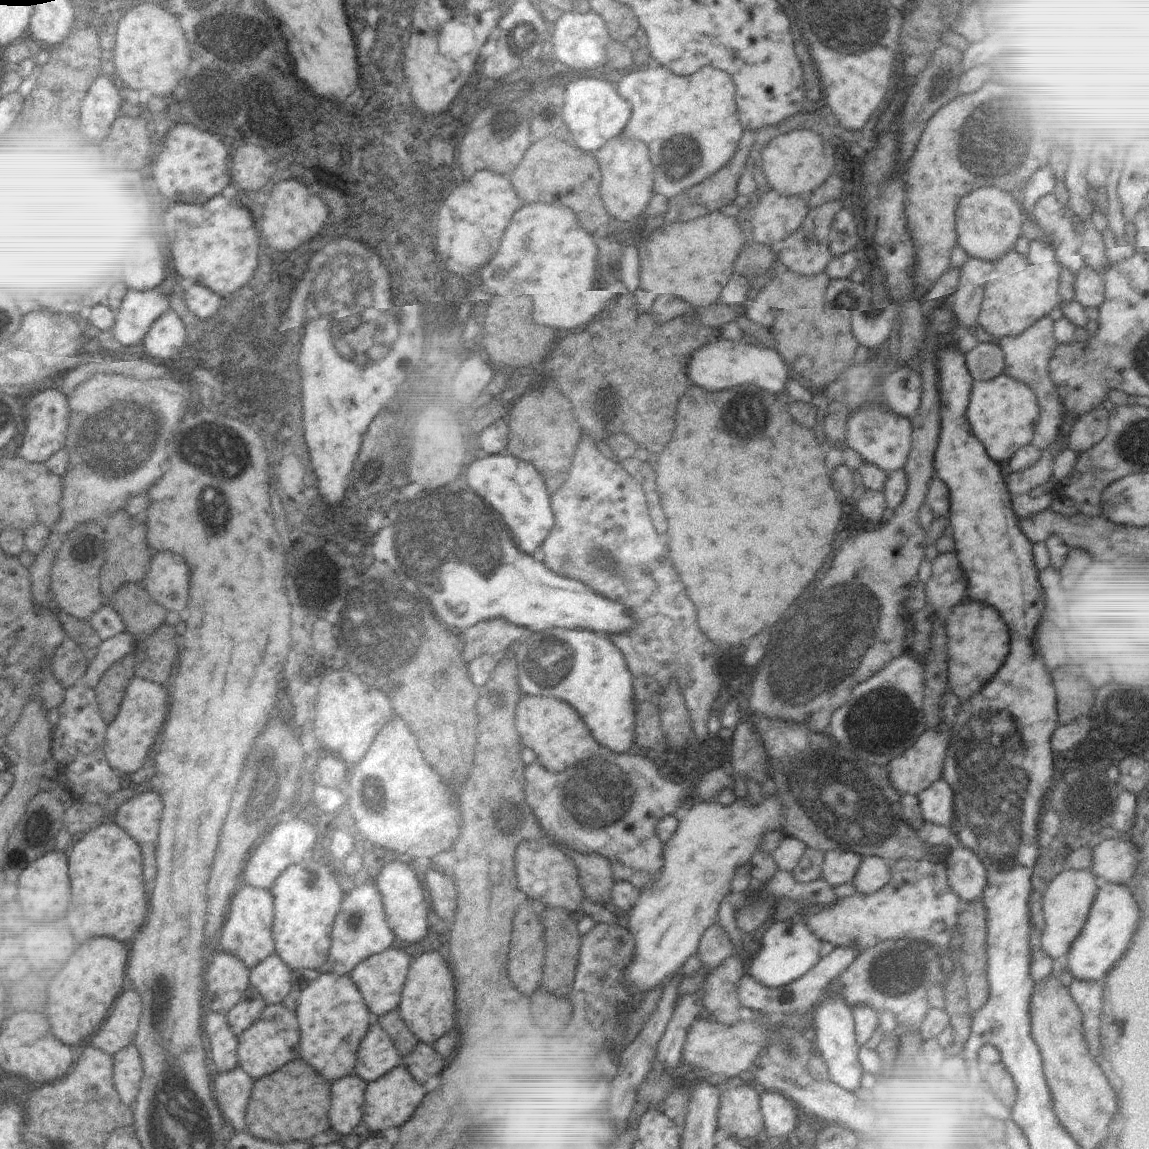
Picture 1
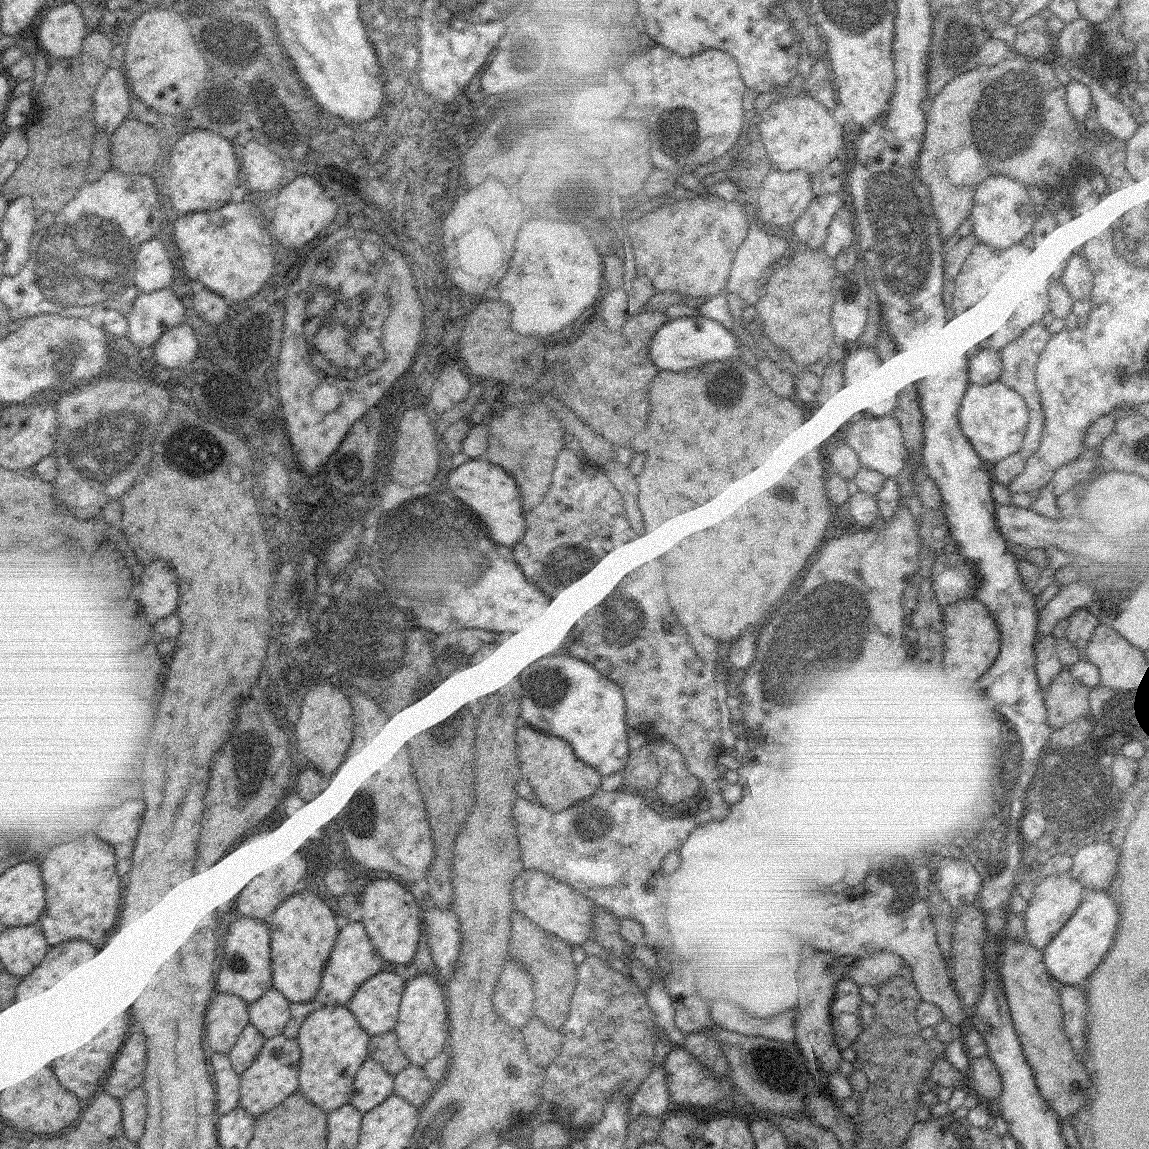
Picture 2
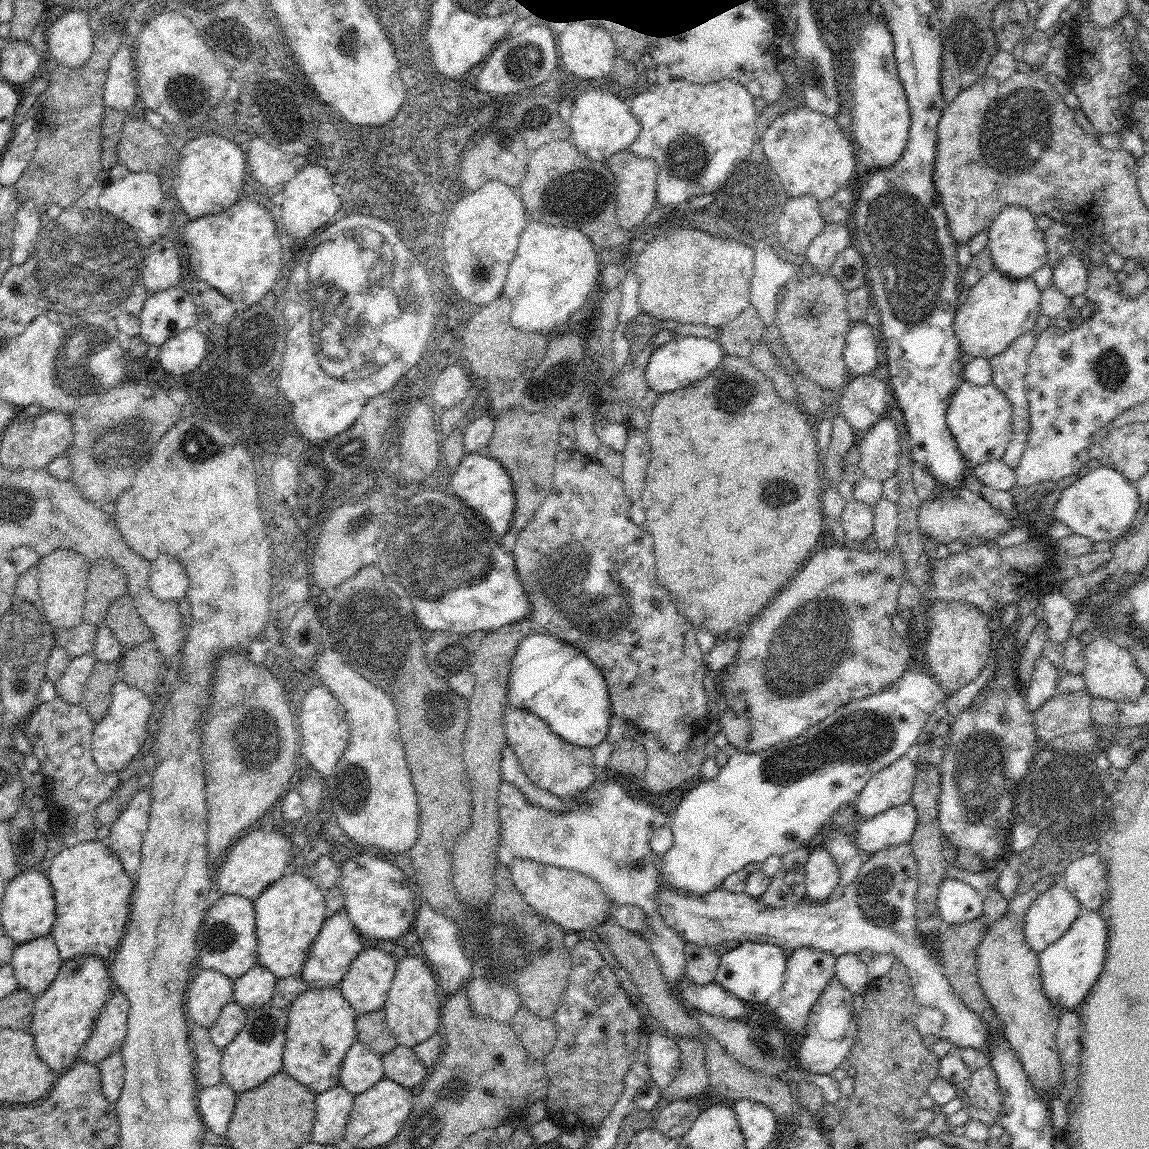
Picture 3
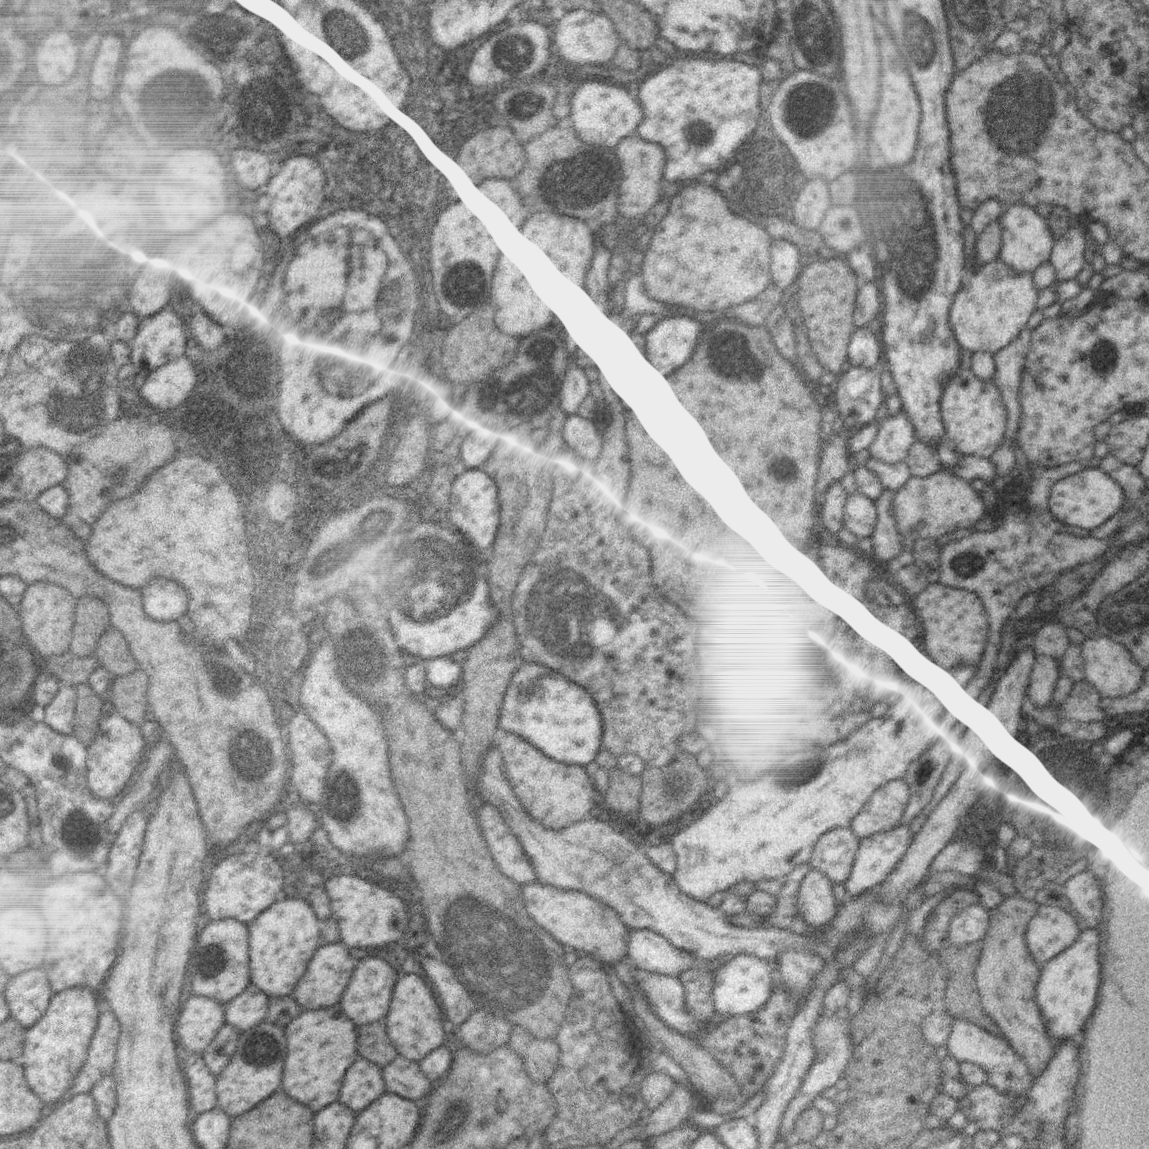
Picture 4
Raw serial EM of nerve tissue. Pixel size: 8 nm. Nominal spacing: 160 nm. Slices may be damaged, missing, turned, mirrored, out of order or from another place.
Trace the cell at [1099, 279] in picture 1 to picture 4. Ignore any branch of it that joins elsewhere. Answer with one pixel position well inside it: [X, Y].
[1068, 255]

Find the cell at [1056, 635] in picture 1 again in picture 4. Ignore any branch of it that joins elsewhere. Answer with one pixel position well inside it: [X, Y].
[1046, 671]

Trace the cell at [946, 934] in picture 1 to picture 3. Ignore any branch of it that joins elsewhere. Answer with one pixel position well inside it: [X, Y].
[878, 912]

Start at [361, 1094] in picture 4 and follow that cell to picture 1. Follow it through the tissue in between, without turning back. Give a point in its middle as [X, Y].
[378, 1055]

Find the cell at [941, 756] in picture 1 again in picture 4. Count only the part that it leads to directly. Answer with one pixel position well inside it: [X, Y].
[884, 811]

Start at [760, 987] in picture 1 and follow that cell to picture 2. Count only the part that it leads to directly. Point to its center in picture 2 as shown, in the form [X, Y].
[727, 1015]

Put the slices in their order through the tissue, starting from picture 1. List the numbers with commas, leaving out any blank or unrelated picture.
1, 2, 3, 4

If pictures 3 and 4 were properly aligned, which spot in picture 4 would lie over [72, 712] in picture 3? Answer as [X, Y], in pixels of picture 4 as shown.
[63, 734]

